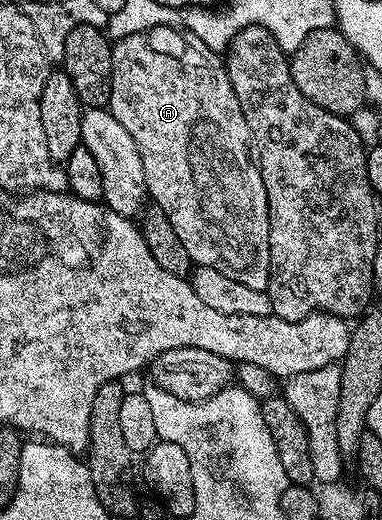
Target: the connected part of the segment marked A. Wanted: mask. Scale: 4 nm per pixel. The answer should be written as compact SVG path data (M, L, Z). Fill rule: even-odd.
M156 26L152 30L128 34L123 40L115 40L112 44L112 94L108 111L114 115L116 122L120 122L120 126L124 126L124 130L128 130L128 134L132 134L136 150L140 150L140 162L144 162L144 178L149 199L160 210L164 210L168 222L172 222L172 230L176 230L180 242L184 242L184 247L188 249L191 261L199 268L212 266L212 270L220 270L220 274L228 274L228 278L236 278L236 282L252 286L252 290L267 291L270 287L268 198L262 181L262 169L259 168L255 153L252 151L250 127L244 118L244 110L240 110L240 102L226 73L223 57L210 49L203 40L177 26Z

